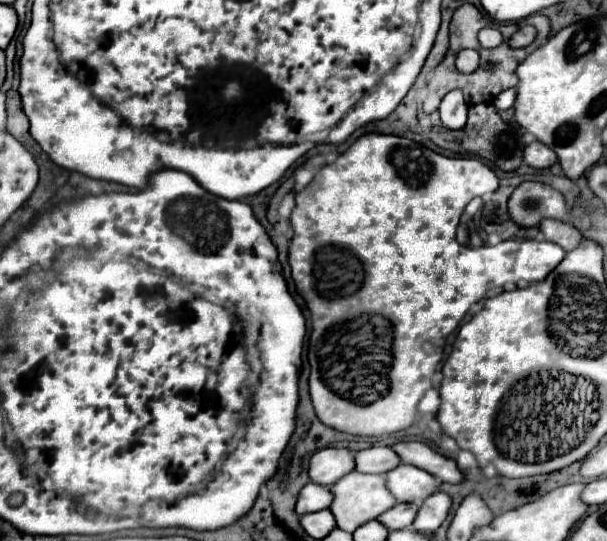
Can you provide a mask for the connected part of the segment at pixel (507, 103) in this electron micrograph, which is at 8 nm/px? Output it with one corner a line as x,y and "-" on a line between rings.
509,88
501,92
494,100
494,105
497,110
507,110
511,108
516,99
516,89

